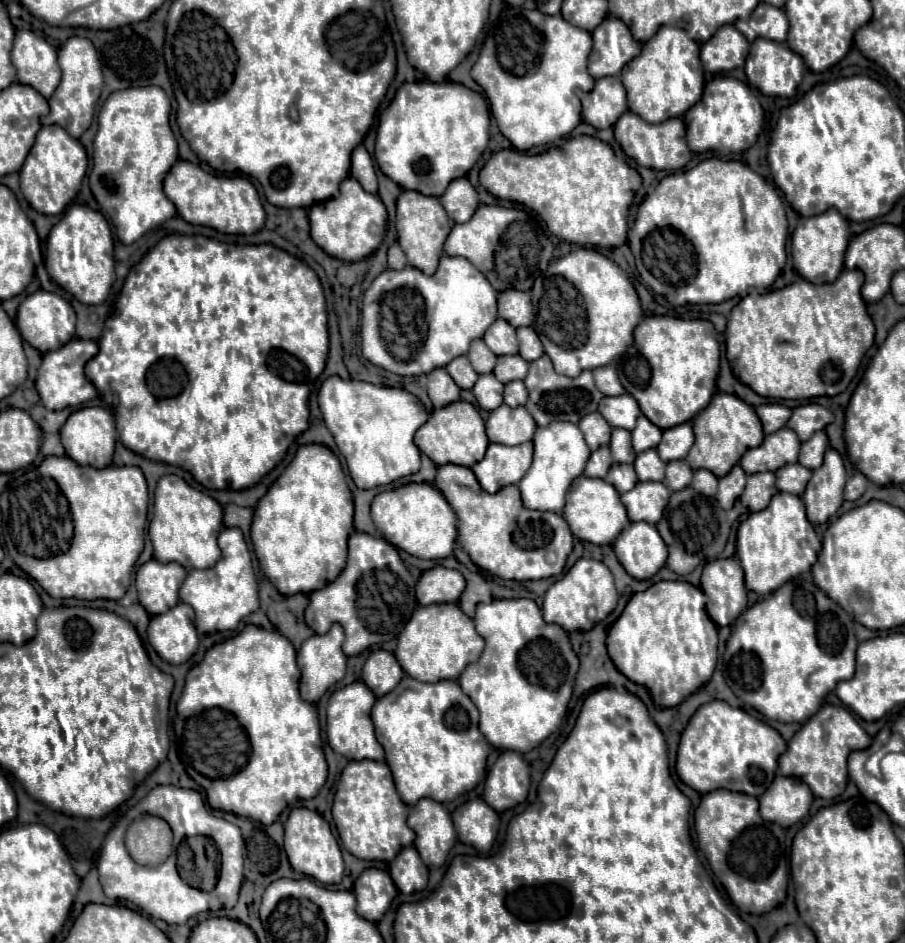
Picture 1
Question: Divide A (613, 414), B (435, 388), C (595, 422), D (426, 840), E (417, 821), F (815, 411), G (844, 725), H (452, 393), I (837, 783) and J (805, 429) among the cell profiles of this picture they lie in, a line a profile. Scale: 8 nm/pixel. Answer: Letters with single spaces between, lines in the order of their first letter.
A
B H
C
D E
F J
G I

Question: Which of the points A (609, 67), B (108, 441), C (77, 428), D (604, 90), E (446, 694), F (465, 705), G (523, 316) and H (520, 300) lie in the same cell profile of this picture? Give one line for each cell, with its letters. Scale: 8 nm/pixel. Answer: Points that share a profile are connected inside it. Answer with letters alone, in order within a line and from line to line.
A
B C
D
E F
G H

